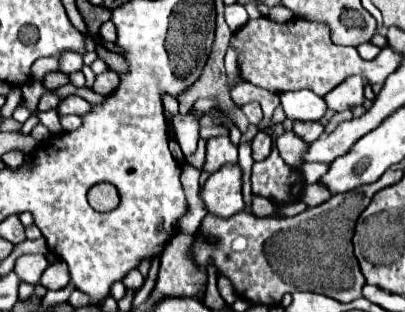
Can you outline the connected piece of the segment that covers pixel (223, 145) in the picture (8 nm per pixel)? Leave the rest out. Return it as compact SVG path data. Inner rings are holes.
M229 135L207 139L207 161L203 171L211 175L219 171L223 163L237 163L237 147L229 141Z

